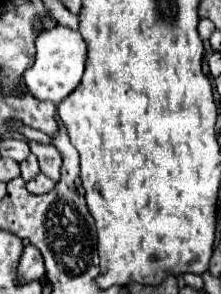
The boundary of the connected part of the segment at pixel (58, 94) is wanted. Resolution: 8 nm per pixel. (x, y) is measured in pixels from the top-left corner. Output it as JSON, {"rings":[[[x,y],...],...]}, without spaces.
{"rings":[[[56,25],[48,31],[42,31],[36,37],[36,61],[24,73],[24,79],[30,93],[36,99],[42,101],[48,99],[58,105],[62,99],[66,99],[66,95],[70,95],[80,85],[84,63],[86,63],[86,41],[82,39],[82,35],[70,27]]]}

